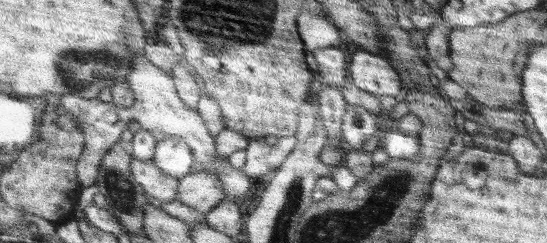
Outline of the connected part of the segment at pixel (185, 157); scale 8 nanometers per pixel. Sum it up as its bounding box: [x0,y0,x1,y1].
[154,137,196,178]

